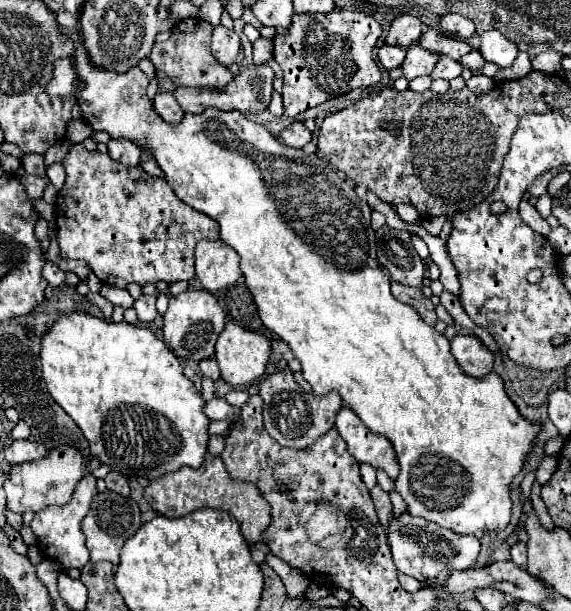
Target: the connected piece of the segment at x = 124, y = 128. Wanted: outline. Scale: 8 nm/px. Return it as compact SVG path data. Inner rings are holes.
M62 28L62 34L66 38L72 38L74 54L72 54L72 58L60 58L52 64L52 78L46 84L46 94L50 94L50 96L70 96L70 94L76 96L76 102L82 110L82 120L88 126L92 126L92 130L104 130L104 132L110 134L110 138L128 138L136 146L146 150L158 162L158 166L162 168L162 172L164 172L168 184L172 186L172 190L176 192L176 196L184 204L192 206L194 210L210 216L212 220L216 220L220 224L220 238L230 248L234 248L242 258L240 266L242 266L242 274L244 274L244 280L246 280L246 288L250 290L250 294L254 298L260 320L264 322L264 326L268 330L278 334L292 348L294 356L302 362L302 368L304 368L302 376L312 386L312 392L322 396L322 394L328 394L332 388L338 390L342 400L346 402L346 406L350 406L372 432L386 436L394 444L394 450L396 450L396 456L398 456L398 462L400 462L400 476L396 480L396 492L406 500L408 512L412 516L420 516L424 520L430 520L430 522L434 522L434 524L438 524L446 530L452 530L456 534L478 536L480 530L484 532L484 530L506 528L508 522L510 522L510 510L512 510L508 484L524 468L524 458L526 458L526 454L532 446L532 440L540 432L540 426L536 426L532 422L524 422L524 418L520 418L520 412L516 410L516 406L512 406L512 400L506 396L504 382L500 382L498 374L492 372L492 374L488 374L488 378L482 378L482 380L466 376L456 366L456 360L450 354L448 338L444 334L436 332L432 326L424 324L416 310L412 310L410 306L404 306L402 302L398 302L392 296L390 274L380 266L380 262L376 258L376 234L370 226L372 208L368 206L366 200L358 198L358 194L354 192L354 182L350 178L346 178L344 174L340 174L330 162L324 162L318 154L306 154L300 148L290 148L290 146L282 144L264 126L260 126L256 122L250 122L240 112L222 112L222 110L216 110L216 108L208 108L204 114L186 114L180 124L164 122L156 114L156 110L152 106L152 100L146 94L149 79L144 72L140 72L138 66L130 68L124 74L92 66L92 60L90 60L88 50L82 42L80 30L78 28Z

